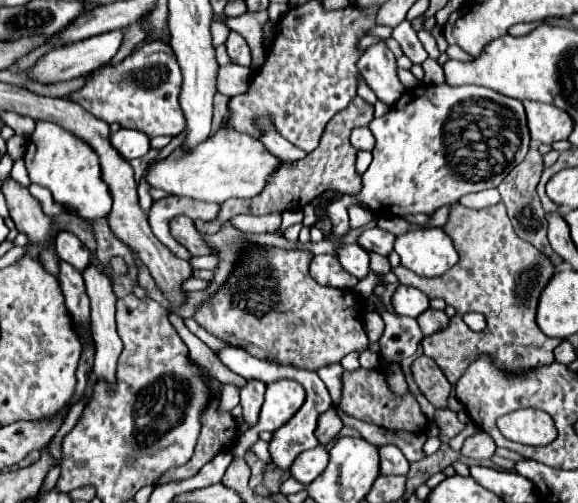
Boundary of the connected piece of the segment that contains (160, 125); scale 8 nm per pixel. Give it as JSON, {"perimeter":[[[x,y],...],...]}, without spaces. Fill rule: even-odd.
{"perimeter":[[[147,42],[133,50],[119,64],[105,64],[85,76],[83,88],[69,94],[67,100],[81,104],[93,116],[107,124],[119,124],[121,128],[133,128],[155,136],[177,136],[185,128],[185,114],[179,104],[181,72],[175,62],[171,46],[165,42]]]}

